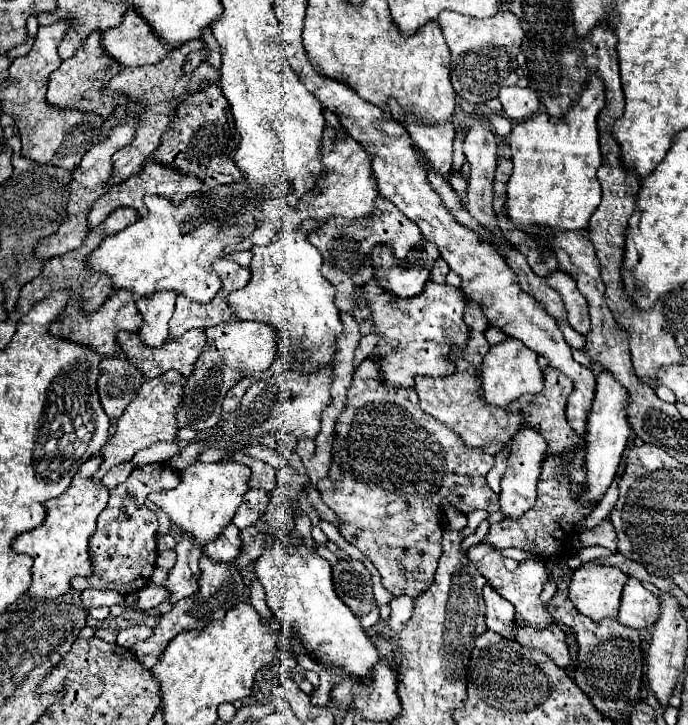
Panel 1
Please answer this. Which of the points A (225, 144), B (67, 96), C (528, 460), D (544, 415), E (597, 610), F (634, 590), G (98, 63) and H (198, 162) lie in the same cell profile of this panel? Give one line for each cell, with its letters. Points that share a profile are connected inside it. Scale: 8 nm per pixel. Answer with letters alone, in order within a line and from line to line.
A H
B G
C
D
E
F

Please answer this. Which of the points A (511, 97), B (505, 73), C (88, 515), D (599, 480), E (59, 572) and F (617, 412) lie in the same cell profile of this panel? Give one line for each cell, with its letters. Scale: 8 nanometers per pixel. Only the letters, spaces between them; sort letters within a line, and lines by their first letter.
A
B
C E
D F

